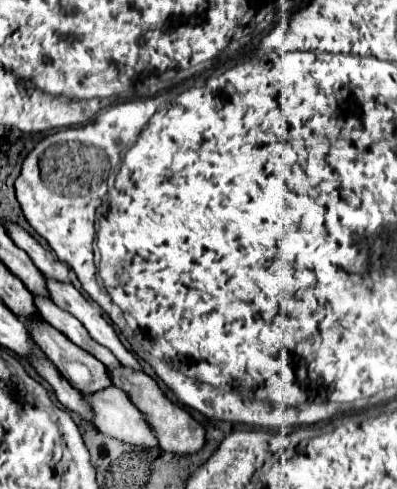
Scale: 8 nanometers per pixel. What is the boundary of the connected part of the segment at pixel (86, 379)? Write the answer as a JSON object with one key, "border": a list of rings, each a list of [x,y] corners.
{"border":[[[27,319],[27,327],[29,327],[29,333],[33,335],[33,341],[37,343],[37,347],[55,363],[55,367],[61,371],[61,375],[73,387],[77,387],[77,391],[81,391],[81,393],[95,393],[99,389],[105,389],[105,387],[113,385],[109,381],[109,377],[107,377],[105,365],[101,361],[97,361],[93,355],[89,355],[87,351],[83,351],[81,347],[77,347],[75,343],[71,343],[65,335],[61,335],[61,331],[57,331],[49,323],[45,323],[43,319]]]}

